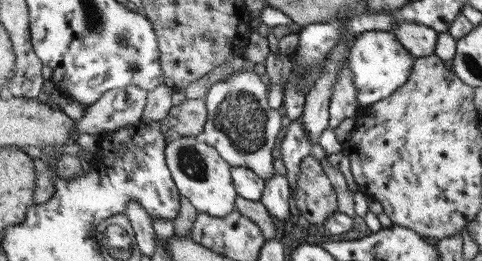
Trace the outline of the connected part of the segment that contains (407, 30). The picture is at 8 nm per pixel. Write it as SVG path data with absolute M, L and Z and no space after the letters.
M399 21L388 32L398 39L398 43L413 58L428 57L434 54L437 33L432 28L414 22Z

